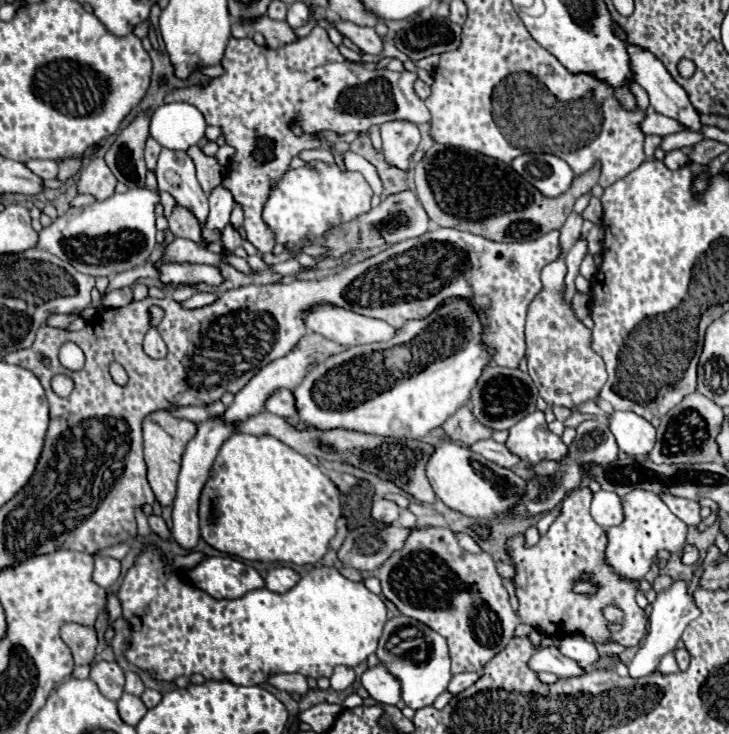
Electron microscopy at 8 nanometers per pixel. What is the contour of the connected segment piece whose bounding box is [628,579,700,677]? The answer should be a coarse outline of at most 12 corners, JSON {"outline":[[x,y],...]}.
{"outline":[[688,581],[658,593],[630,677],[658,669],[700,615]]}

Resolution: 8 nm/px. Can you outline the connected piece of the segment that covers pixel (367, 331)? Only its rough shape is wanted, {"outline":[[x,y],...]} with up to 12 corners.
{"outline":[[330,305],[314,307],[308,333],[344,347],[382,343],[396,329]]}

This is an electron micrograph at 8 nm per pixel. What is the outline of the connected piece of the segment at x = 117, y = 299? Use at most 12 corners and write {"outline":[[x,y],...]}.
{"outline":[[122,287],[106,297],[106,307],[128,305],[132,289]]}

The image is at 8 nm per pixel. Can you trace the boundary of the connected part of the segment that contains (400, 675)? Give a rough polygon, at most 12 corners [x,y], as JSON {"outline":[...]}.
{"outline":[[406,615],[384,625],[378,663],[404,705],[432,705],[452,679],[446,639]]}

